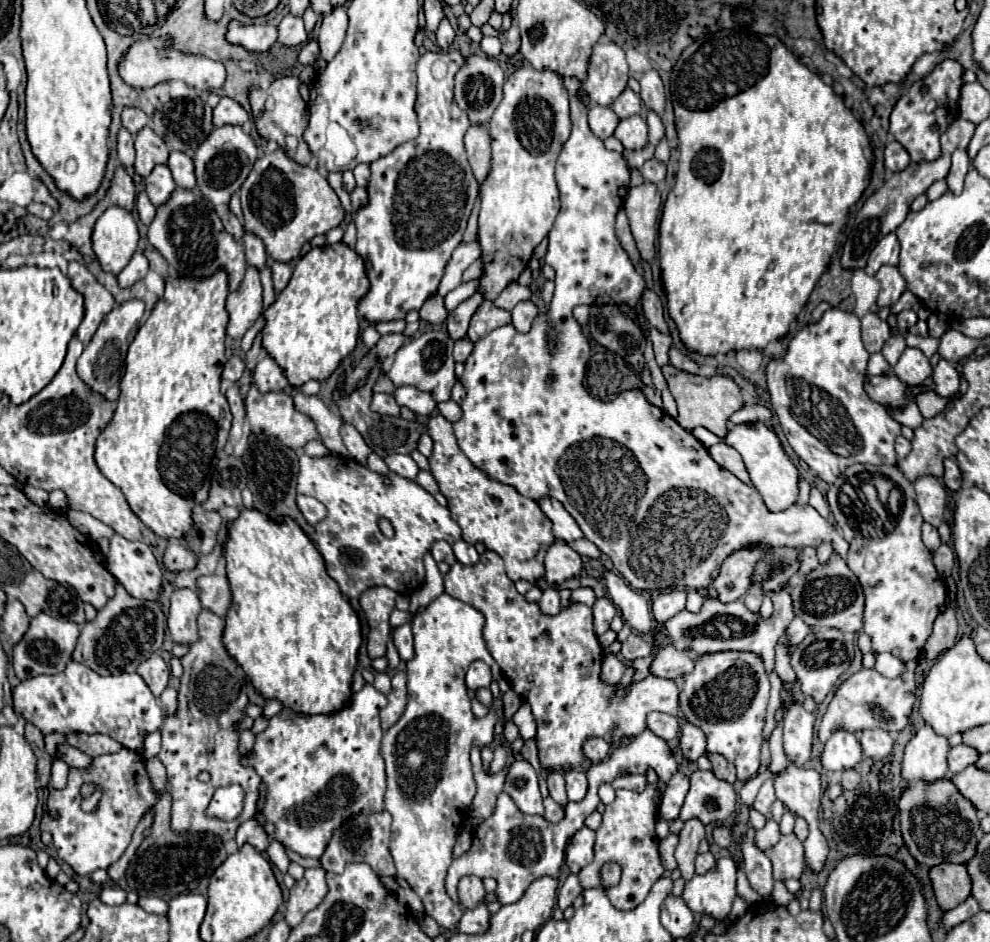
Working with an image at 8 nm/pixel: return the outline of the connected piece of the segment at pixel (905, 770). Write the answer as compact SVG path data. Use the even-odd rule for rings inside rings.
M929 725L919 729L905 747L901 777L913 785L917 781L935 783L947 775L947 739L933 733Z

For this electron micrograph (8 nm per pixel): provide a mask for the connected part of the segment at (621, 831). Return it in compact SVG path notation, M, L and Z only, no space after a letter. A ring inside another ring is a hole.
M647 783L645 791L629 791L629 789L617 789L617 797L613 803L605 805L603 811L603 823L597 829L595 839L595 859L579 873L579 881L583 889L599 887L601 877L599 871L605 863L615 861L621 865L623 875L617 887L607 889L607 897L615 909L629 911L635 909L649 893L651 885L663 875L663 865L659 859L659 839L655 833L657 823L657 809L659 809L659 787L661 783Z

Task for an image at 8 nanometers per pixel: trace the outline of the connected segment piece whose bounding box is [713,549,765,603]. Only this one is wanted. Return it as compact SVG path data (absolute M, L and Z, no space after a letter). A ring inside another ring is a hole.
M739 549L729 555L721 567L719 577L713 581L717 589L717 599L721 603L731 603L743 597L751 587L753 565L765 555L765 549Z

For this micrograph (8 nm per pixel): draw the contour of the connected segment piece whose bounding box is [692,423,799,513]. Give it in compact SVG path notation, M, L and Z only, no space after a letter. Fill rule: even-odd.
M763 423L735 425L735 427L731 427L731 431L725 439L717 439L715 434L703 427L695 428L692 433L707 448L723 442L735 447L741 453L741 457L745 461L745 467L747 467L747 473L751 477L751 483L757 489L757 493L761 495L761 499L763 499L763 503L769 511L773 511L773 513L785 511L797 501L797 497L799 497L799 489L797 489L799 471L793 465L793 461L789 459L789 455L785 453L785 449L783 449L779 437L775 435L775 431L771 431Z

